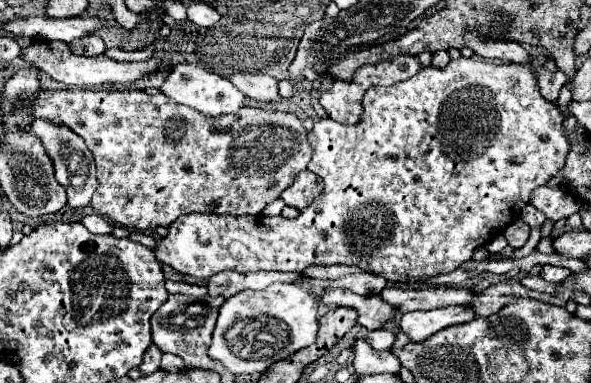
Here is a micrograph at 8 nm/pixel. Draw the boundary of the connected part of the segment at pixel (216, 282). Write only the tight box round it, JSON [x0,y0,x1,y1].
[207,270,302,298]

